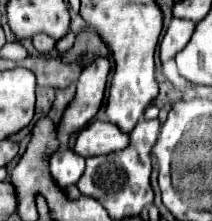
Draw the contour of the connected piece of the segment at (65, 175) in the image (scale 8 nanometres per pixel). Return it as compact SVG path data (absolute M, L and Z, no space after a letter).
M72 148L56 150L50 156L50 174L62 190L74 184L84 174L84 158L76 154Z

